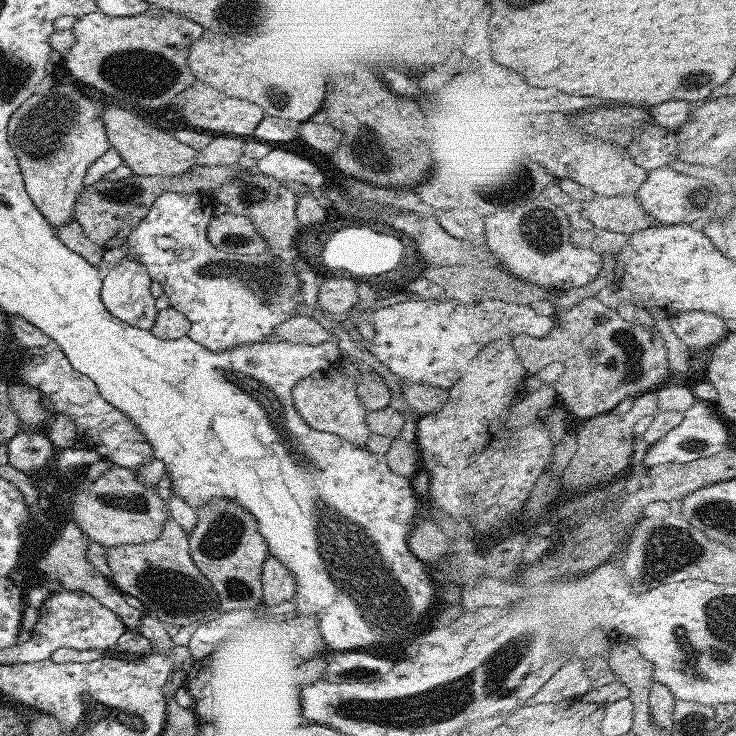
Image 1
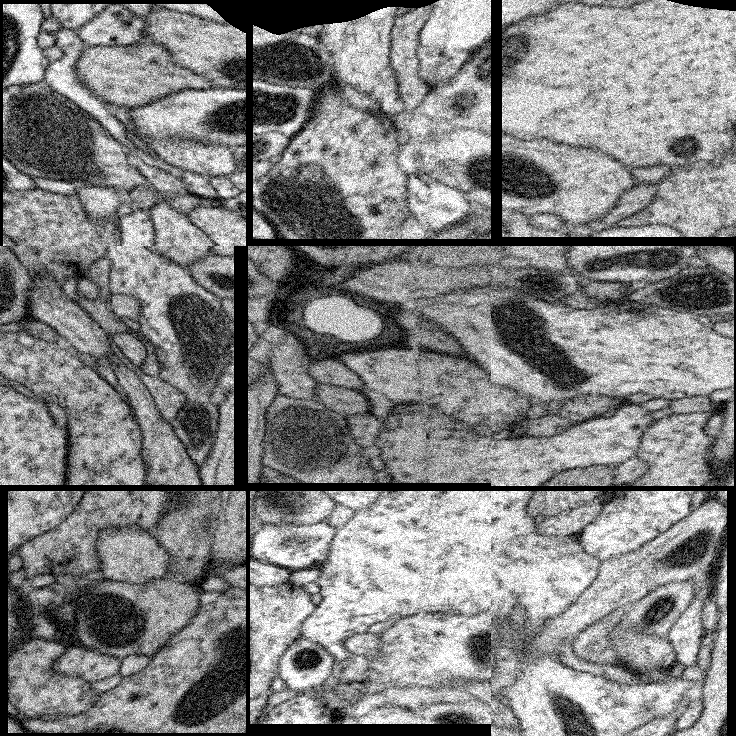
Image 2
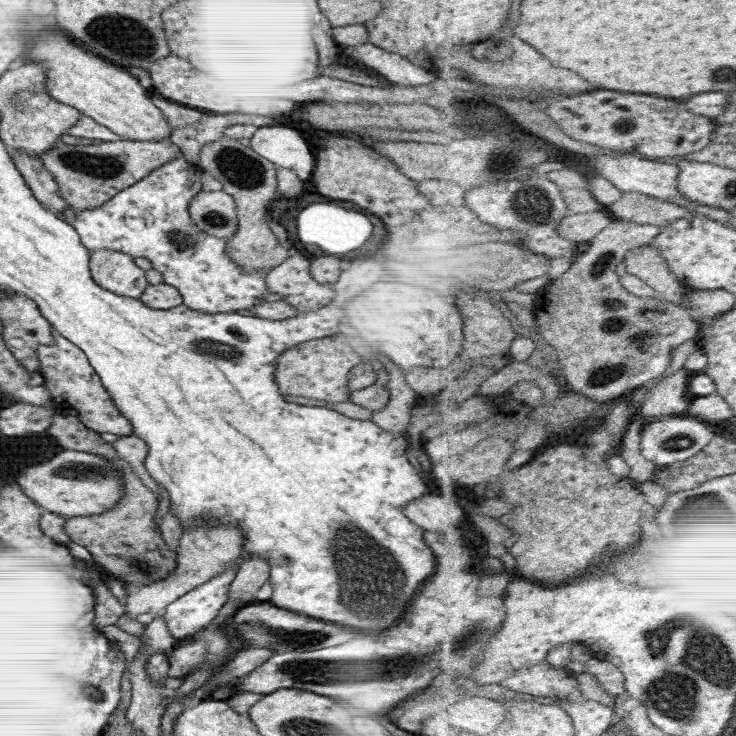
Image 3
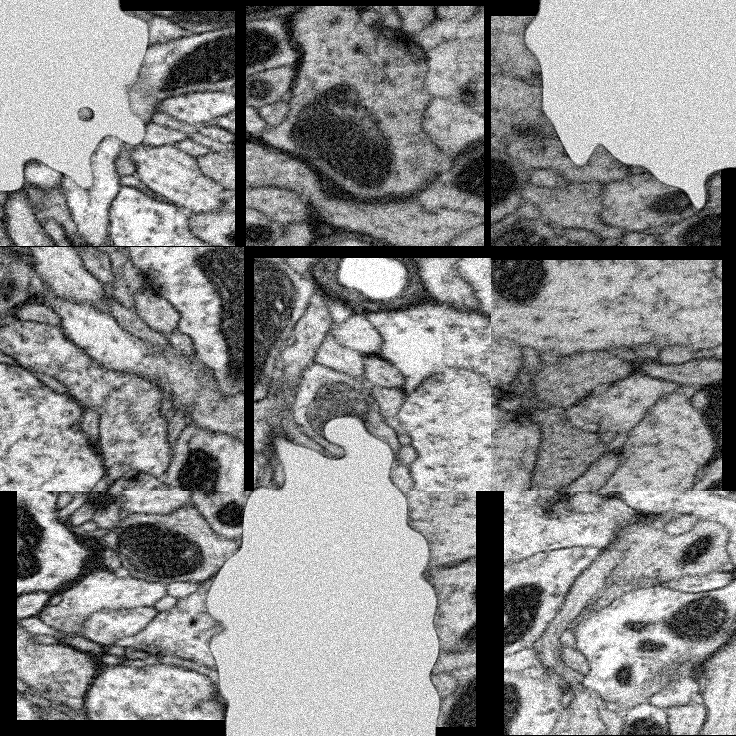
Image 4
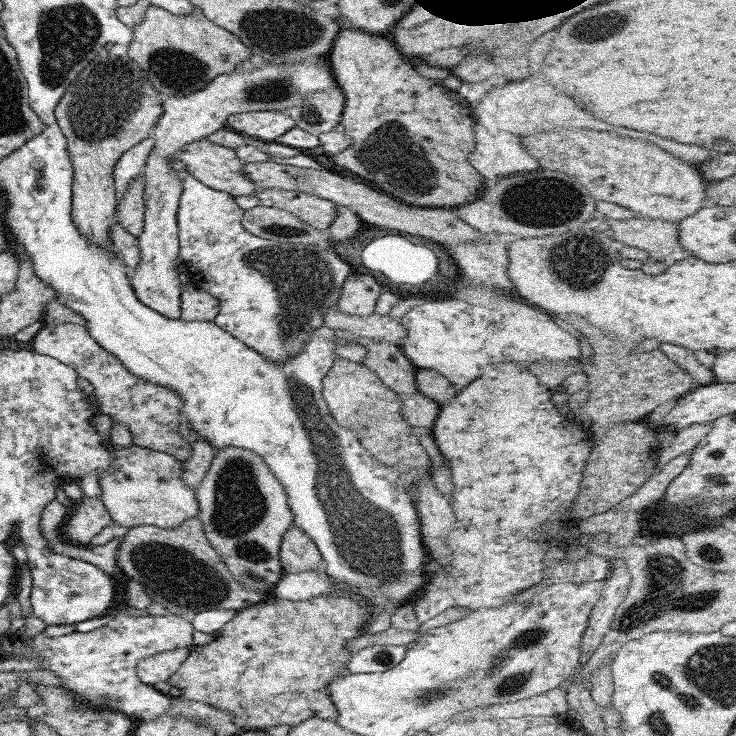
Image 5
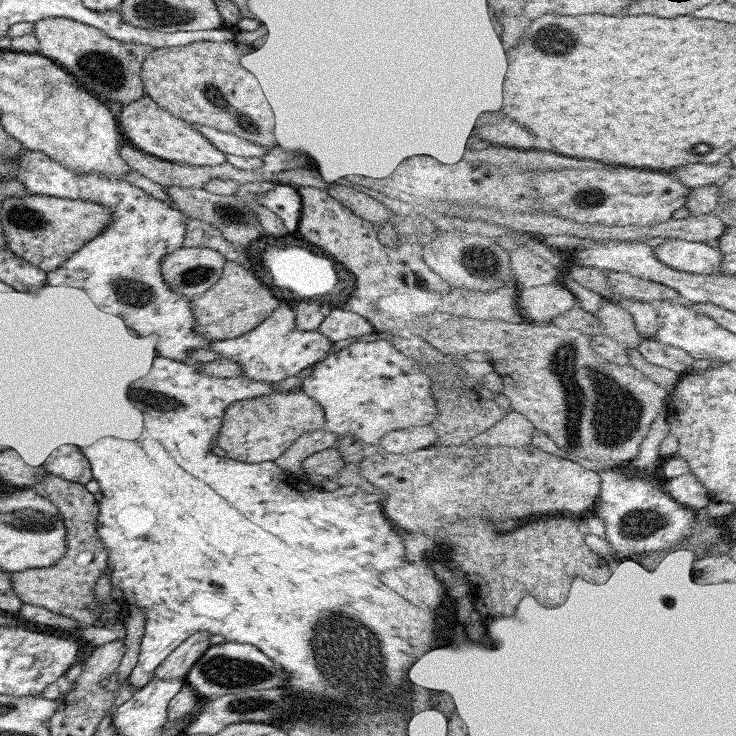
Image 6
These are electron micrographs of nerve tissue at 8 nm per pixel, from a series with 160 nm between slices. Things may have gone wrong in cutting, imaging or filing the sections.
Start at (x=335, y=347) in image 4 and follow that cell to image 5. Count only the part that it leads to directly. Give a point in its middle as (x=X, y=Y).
(x=395, y=369)

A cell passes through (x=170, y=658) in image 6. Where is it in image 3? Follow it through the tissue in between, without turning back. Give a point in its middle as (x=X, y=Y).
(x=253, y=573)

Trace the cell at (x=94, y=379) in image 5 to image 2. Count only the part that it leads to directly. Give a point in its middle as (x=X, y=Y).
(x=105, y=480)

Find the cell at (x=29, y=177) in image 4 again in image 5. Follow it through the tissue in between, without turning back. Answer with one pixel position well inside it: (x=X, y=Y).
(x=126, y=169)

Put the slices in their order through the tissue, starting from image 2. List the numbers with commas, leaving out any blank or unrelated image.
2, 4, 5, 1, 3, 6

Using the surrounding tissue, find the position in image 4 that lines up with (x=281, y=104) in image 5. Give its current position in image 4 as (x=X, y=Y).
(x=223, y=77)

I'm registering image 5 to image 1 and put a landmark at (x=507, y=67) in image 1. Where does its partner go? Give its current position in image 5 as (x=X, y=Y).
(x=582, y=90)

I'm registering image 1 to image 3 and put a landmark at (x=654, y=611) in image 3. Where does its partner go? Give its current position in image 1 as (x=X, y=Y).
(x=685, y=597)

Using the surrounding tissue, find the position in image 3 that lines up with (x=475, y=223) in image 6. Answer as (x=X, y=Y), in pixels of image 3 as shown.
(x=522, y=154)

